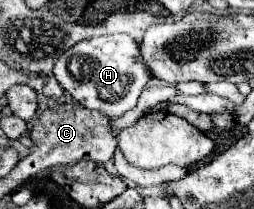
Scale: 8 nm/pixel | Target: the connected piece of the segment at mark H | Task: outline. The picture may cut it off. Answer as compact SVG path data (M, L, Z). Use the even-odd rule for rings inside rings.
M128 35L92 37L72 45L56 59L54 77L80 105L106 111L112 119L134 109L144 85L152 79L138 59L138 43Z

